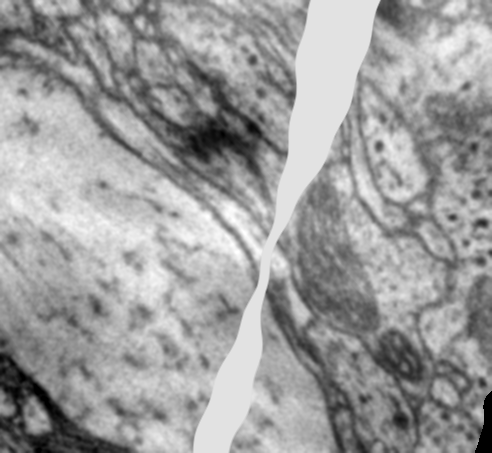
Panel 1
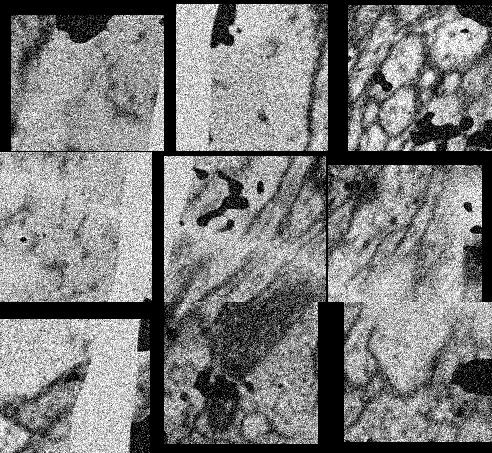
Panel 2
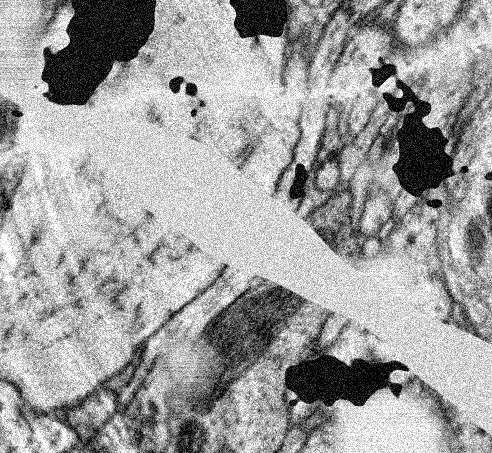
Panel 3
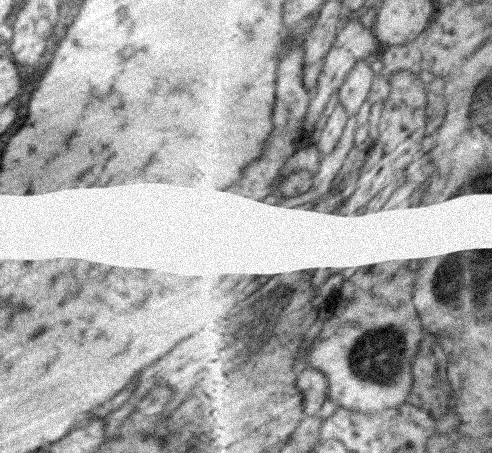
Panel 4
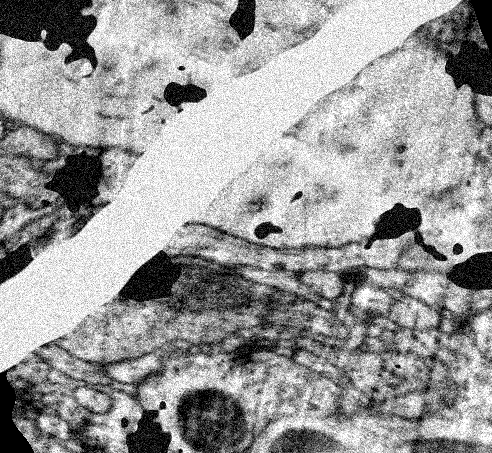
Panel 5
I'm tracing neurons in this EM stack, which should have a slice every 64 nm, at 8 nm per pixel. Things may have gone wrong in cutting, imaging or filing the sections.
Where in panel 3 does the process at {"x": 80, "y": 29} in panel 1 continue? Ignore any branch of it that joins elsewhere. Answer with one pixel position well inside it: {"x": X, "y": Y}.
{"x": 327, "y": 53}

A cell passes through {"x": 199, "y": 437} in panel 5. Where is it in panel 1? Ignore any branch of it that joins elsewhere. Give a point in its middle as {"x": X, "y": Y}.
{"x": 397, "y": 164}

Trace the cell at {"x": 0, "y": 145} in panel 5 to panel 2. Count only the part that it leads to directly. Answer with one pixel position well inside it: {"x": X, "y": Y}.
{"x": 36, "y": 415}

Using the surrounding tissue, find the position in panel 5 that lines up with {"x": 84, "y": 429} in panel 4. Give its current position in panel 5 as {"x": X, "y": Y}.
{"x": 50, "y": 142}

